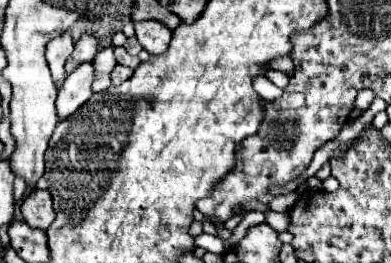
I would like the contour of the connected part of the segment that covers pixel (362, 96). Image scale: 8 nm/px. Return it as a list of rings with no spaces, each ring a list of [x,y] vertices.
[[[368,88],[361,90],[357,94],[357,97],[355,100],[355,108],[361,111],[365,111],[370,106],[374,98],[375,98],[375,94],[374,92],[372,92],[372,90]]]

